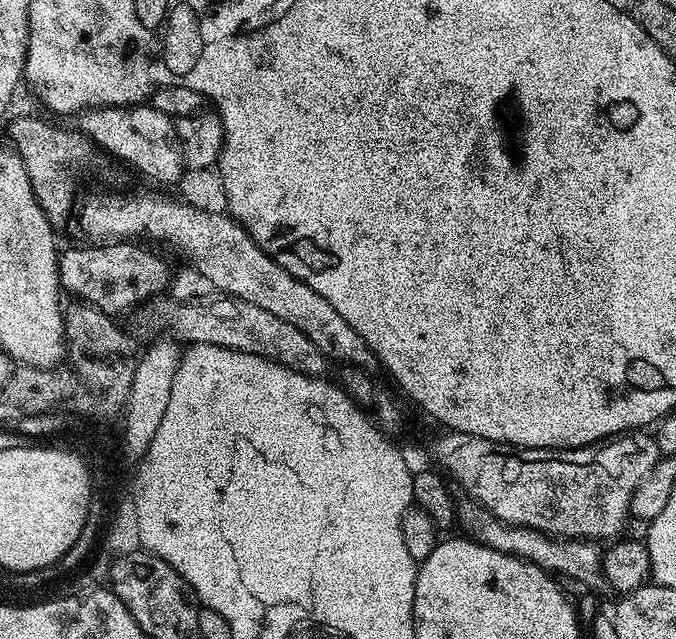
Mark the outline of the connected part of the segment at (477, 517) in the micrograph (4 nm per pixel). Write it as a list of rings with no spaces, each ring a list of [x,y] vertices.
[[[476,510],[473,514],[470,536],[480,544],[505,552],[507,556],[517,556],[528,560],[531,564],[537,564],[549,574],[561,572],[569,581],[584,582],[590,590],[605,587],[604,558],[601,545],[597,541],[569,540],[549,536],[546,532],[535,532],[533,528],[515,528],[512,524],[503,524],[491,512],[483,510]]]

